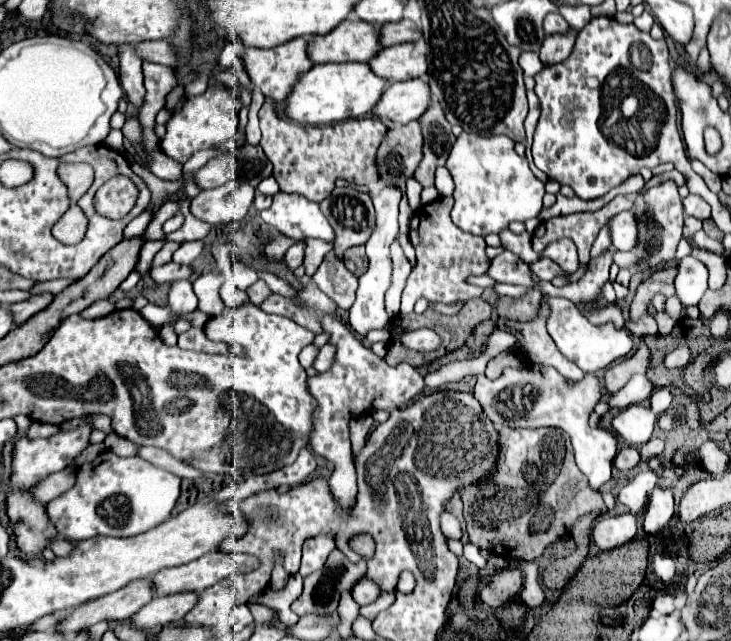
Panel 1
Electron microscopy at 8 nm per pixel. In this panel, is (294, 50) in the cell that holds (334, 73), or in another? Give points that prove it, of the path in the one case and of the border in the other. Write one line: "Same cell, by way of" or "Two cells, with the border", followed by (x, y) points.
Two cells, with the border (283, 104), (288, 99), (290, 92), (293, 92), (298, 80), (301, 80), (301, 77), (306, 75), (306, 72), (309, 72), (315, 64)

